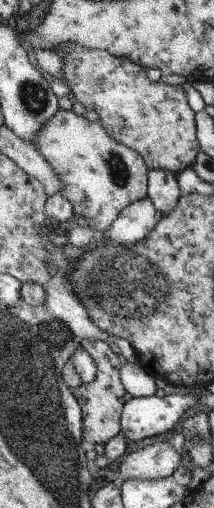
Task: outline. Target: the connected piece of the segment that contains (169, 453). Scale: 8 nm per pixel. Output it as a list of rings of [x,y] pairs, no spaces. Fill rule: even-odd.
[[[155,442],[120,459],[117,472],[121,477],[135,480],[160,480],[172,477],[182,464],[188,464],[185,453],[179,454],[170,442]]]

